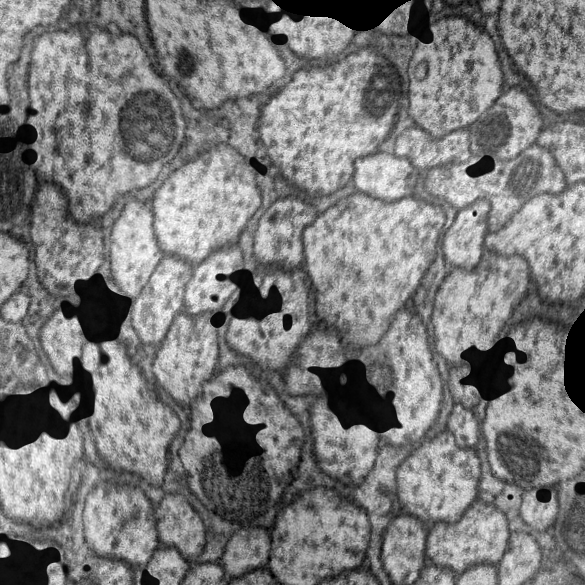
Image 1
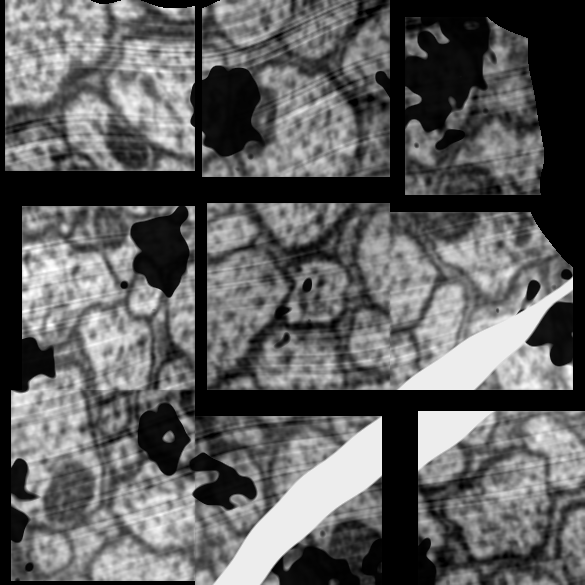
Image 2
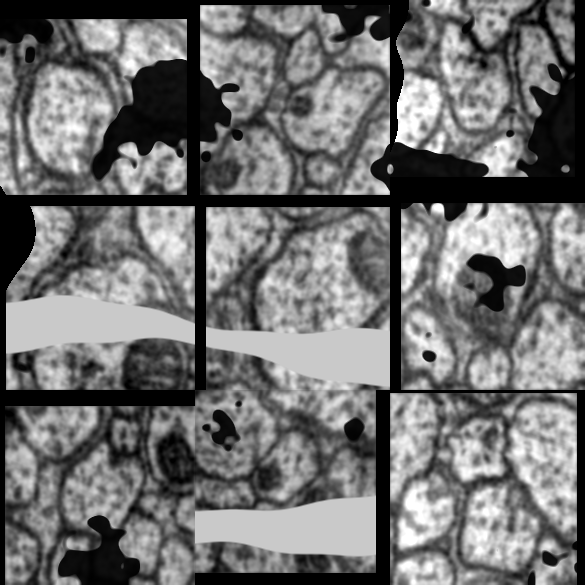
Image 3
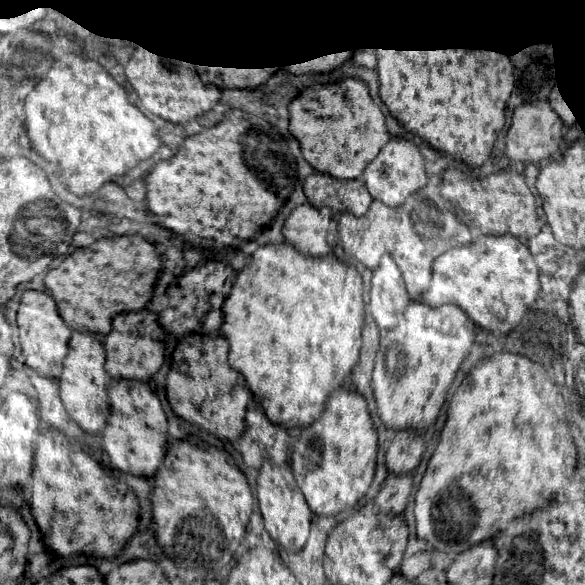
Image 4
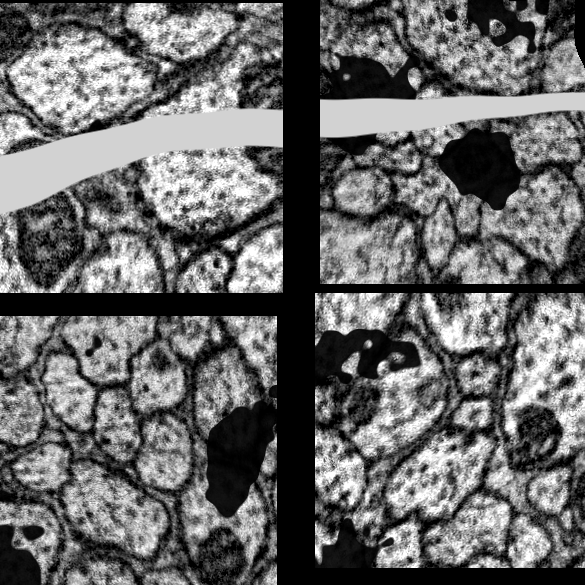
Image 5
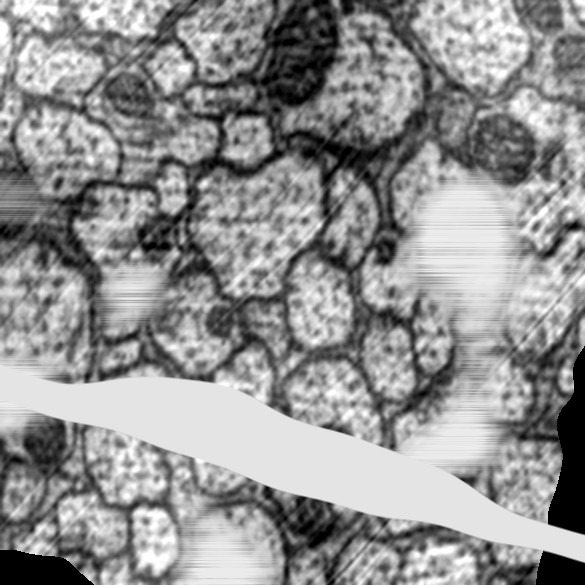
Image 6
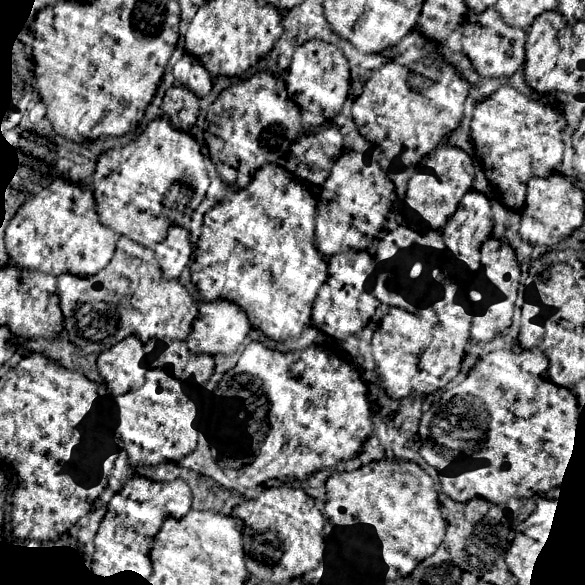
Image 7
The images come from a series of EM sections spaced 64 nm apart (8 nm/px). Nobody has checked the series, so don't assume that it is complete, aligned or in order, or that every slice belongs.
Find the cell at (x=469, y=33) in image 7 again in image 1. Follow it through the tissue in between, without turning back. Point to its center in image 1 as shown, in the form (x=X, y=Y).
(x=178, y=523)

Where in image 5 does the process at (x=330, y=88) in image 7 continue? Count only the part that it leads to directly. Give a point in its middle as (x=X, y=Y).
(x=335, y=471)

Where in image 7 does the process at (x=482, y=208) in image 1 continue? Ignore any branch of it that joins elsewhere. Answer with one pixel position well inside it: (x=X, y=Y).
(x=172, y=253)

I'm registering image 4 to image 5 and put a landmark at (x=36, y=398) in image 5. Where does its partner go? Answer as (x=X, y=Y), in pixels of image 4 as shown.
(x=7, y=335)

